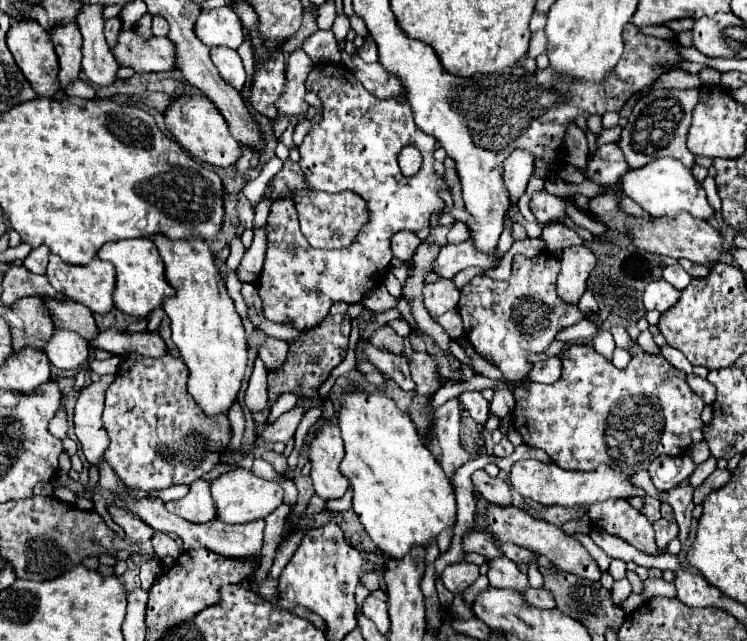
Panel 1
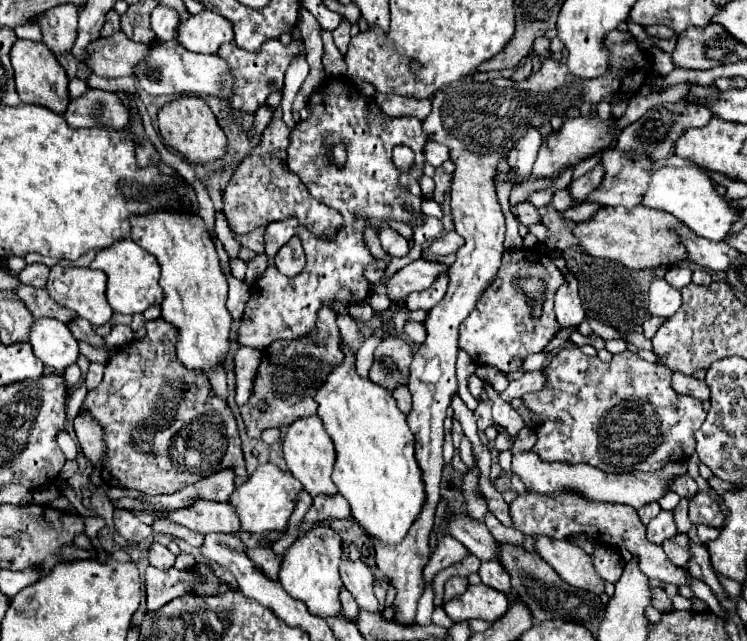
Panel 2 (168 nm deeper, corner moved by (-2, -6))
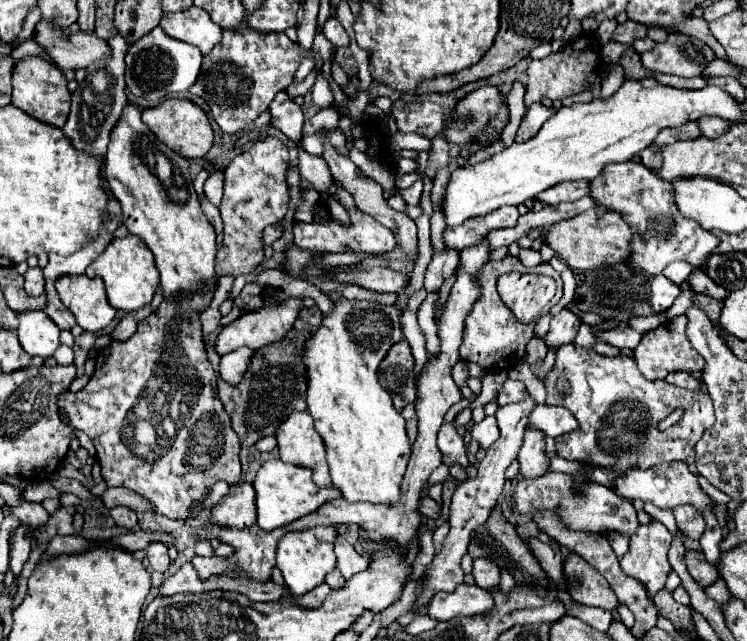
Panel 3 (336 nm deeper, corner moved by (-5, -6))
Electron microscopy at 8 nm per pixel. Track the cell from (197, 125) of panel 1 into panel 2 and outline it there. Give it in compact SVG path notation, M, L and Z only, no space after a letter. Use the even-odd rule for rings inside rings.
M180 96L172 102L166 102L158 112L158 130L164 142L188 162L216 162L226 152L226 134L218 126L208 104L196 96Z

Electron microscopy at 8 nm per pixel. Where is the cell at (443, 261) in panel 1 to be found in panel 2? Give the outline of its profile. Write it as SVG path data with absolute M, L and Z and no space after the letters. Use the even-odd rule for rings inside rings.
M418 258L416 262L404 266L392 278L394 300L398 302L398 300L406 298L414 290L430 288L432 282L436 280L436 276L442 274L442 272L446 272L446 270L448 270L448 266L436 264L436 262L426 262L422 258Z

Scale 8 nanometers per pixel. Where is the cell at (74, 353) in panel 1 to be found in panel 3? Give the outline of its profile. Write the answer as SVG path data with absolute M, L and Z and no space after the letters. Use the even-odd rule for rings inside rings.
M31 310L19 314L19 342L31 356L51 358L55 350L61 346L59 334L61 328L43 312Z

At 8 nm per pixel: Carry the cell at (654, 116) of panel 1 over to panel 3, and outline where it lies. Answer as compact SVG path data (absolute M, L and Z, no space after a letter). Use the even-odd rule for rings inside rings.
M703 116L697 120L699 128L701 128L701 134L707 136L707 138L715 138L715 136L721 136L723 132L727 132L727 128L731 124L727 124L725 120L719 120L717 116Z

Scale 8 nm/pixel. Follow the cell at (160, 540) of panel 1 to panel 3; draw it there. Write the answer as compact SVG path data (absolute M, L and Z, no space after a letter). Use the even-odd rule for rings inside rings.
M155 542L147 548L147 560L155 572L167 572L167 568L171 566L171 558L167 556L167 546L161 542Z

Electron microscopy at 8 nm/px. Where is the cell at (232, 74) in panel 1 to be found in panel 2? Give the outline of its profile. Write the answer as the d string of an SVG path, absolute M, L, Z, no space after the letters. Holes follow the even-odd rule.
M156 40L152 42L148 56L136 64L136 82L150 96L172 96L172 94L212 94L212 96L230 96L232 94L232 76L224 60L216 54L196 54L182 48L176 40Z

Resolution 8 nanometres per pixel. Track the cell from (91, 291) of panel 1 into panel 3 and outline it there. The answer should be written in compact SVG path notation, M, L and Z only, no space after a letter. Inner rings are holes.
M67 274L57 280L57 292L61 302L75 314L77 324L83 330L99 332L115 318L115 308L111 308L107 300L105 284L101 278Z

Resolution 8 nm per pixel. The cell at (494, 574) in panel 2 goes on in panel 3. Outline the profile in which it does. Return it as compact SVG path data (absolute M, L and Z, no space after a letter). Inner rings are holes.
M477 558L473 562L473 576L475 576L475 584L483 588L495 588L499 586L499 580L501 580L499 566L487 558Z

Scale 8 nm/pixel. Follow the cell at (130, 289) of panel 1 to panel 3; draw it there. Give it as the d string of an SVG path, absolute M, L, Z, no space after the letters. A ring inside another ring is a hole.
M125 236L125 238L115 238L107 250L89 264L87 276L99 276L105 282L107 288L107 298L113 308L125 310L125 312L135 312L143 306L147 306L159 288L159 272L155 268L155 260L151 256L151 250L139 240L137 236Z

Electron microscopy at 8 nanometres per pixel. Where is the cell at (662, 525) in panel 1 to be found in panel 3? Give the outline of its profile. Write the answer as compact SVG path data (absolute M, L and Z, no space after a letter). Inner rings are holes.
M687 550L685 554L685 564L687 564L687 570L691 574L691 578L695 582L699 582L701 586L707 586L707 584L713 584L717 578L719 578L719 572L715 566L711 566L703 552L697 552L697 550Z

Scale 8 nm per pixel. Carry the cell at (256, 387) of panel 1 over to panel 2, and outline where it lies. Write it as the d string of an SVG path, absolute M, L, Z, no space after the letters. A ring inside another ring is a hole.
M238 348L234 354L234 374L236 374L236 394L234 400L238 406L248 402L252 394L254 376L260 364L260 352L256 348Z

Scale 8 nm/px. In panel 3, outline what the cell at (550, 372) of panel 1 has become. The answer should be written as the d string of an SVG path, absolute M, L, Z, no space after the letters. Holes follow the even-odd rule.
M505 380L499 390L497 402L499 402L499 406L515 404L515 402L523 402L525 396L527 396L527 388L521 380Z

